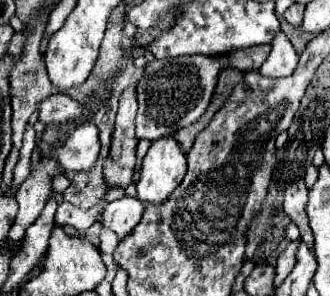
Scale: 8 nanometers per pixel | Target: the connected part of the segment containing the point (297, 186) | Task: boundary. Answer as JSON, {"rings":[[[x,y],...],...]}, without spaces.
{"rings":[[[304,180],[294,182],[284,196],[284,212],[298,224],[300,234],[302,234],[302,242],[312,250],[314,248],[314,238],[312,238],[312,230],[308,226],[308,216],[306,216],[306,202],[308,202],[308,188],[304,184]]]}

